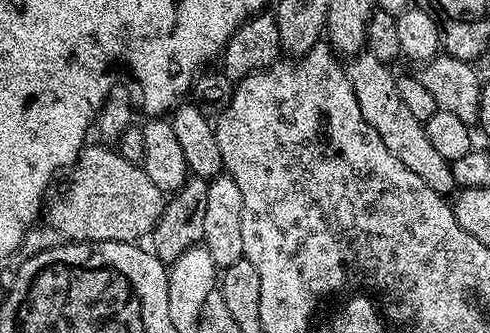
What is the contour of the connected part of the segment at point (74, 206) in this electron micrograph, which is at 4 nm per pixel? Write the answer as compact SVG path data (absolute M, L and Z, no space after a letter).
M87 145L82 148L72 170L69 172L70 184L55 197L49 200L44 211L44 219L49 226L54 227L63 240L75 243L103 243L104 241L120 241L132 243L142 241L149 236L160 221L164 206L164 193L152 185L152 177L141 167L132 165L119 155L117 150L106 145Z

